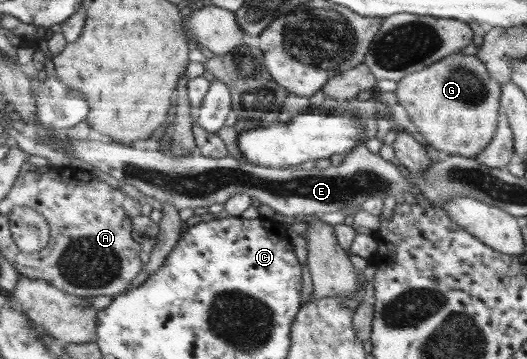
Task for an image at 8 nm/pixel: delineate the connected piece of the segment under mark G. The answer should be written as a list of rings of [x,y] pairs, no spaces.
[[[458,52],[400,79],[394,92],[397,103],[403,105],[411,123],[429,146],[439,150],[443,156],[473,158],[494,139],[497,115],[501,111],[499,91],[499,83],[485,62],[475,55]]]

